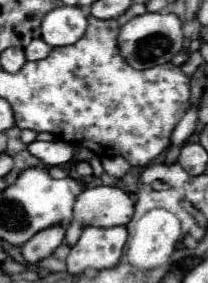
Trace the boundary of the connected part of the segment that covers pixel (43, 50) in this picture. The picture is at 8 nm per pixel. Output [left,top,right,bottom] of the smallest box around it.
[25,39,51,61]

